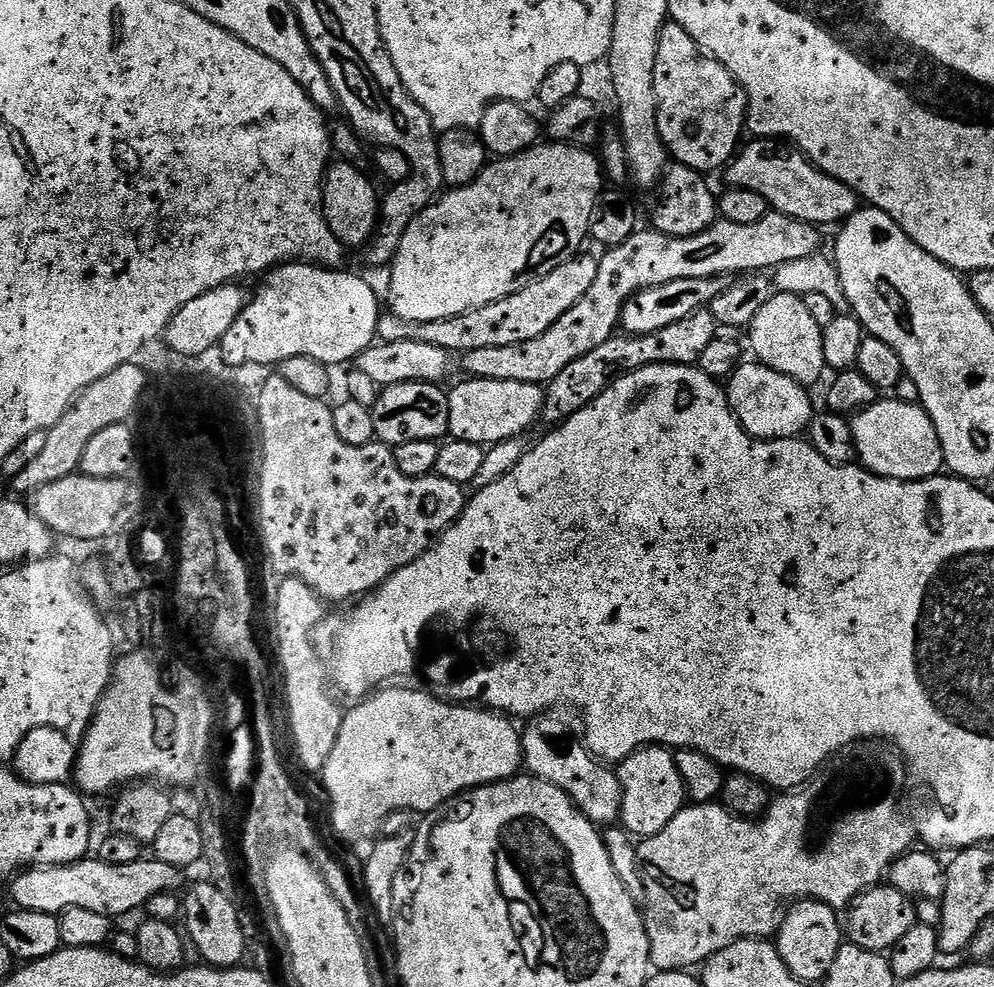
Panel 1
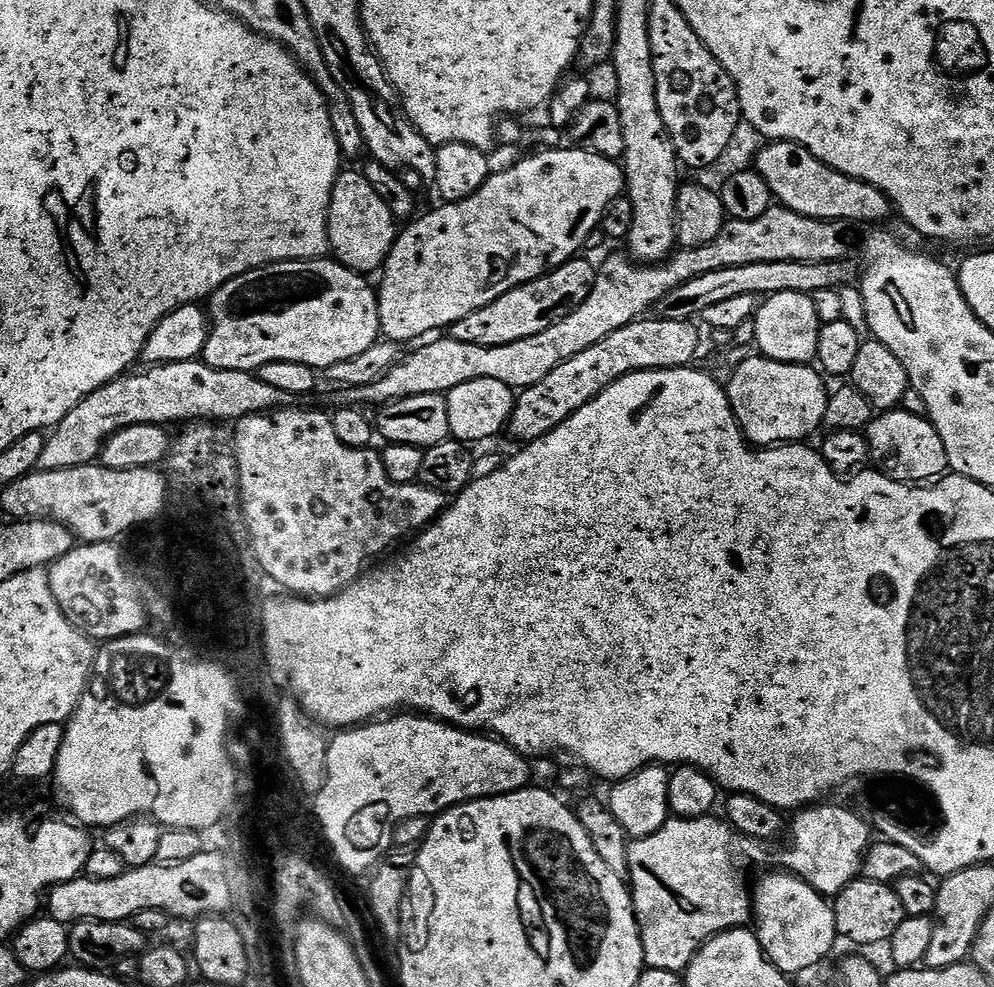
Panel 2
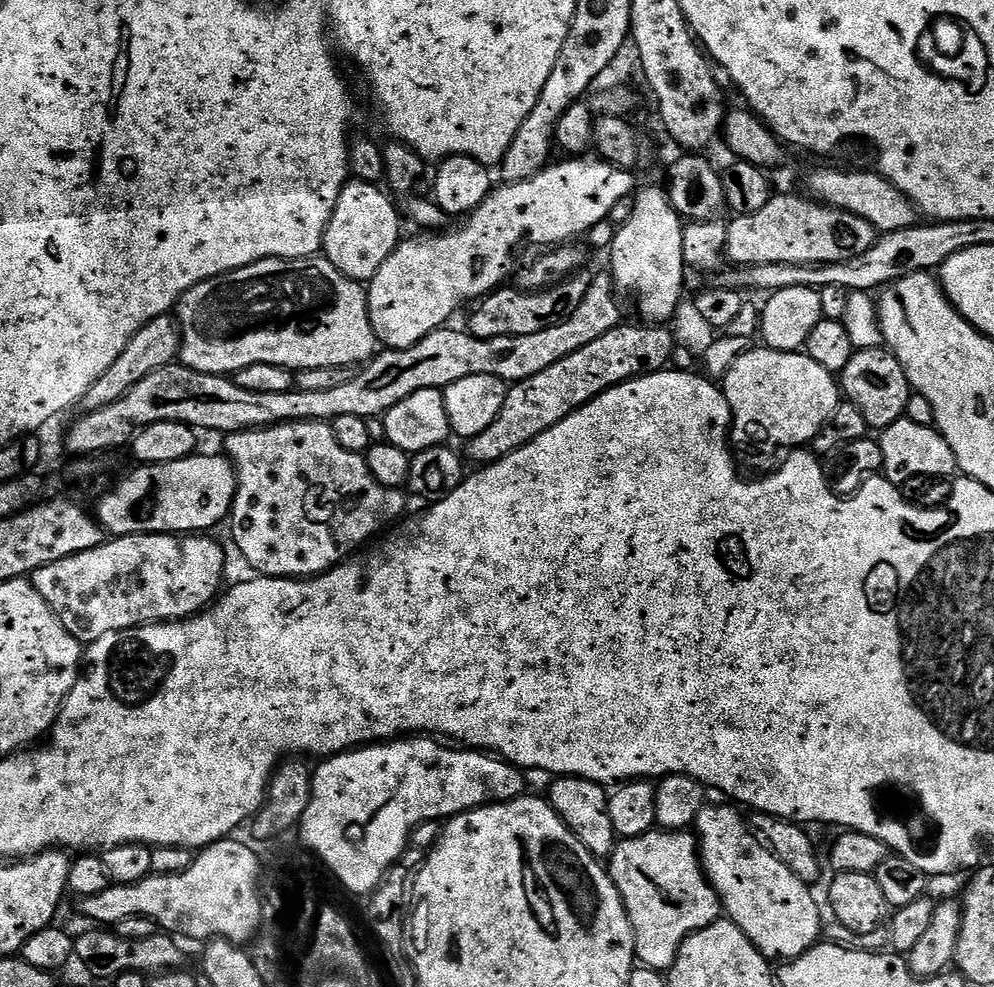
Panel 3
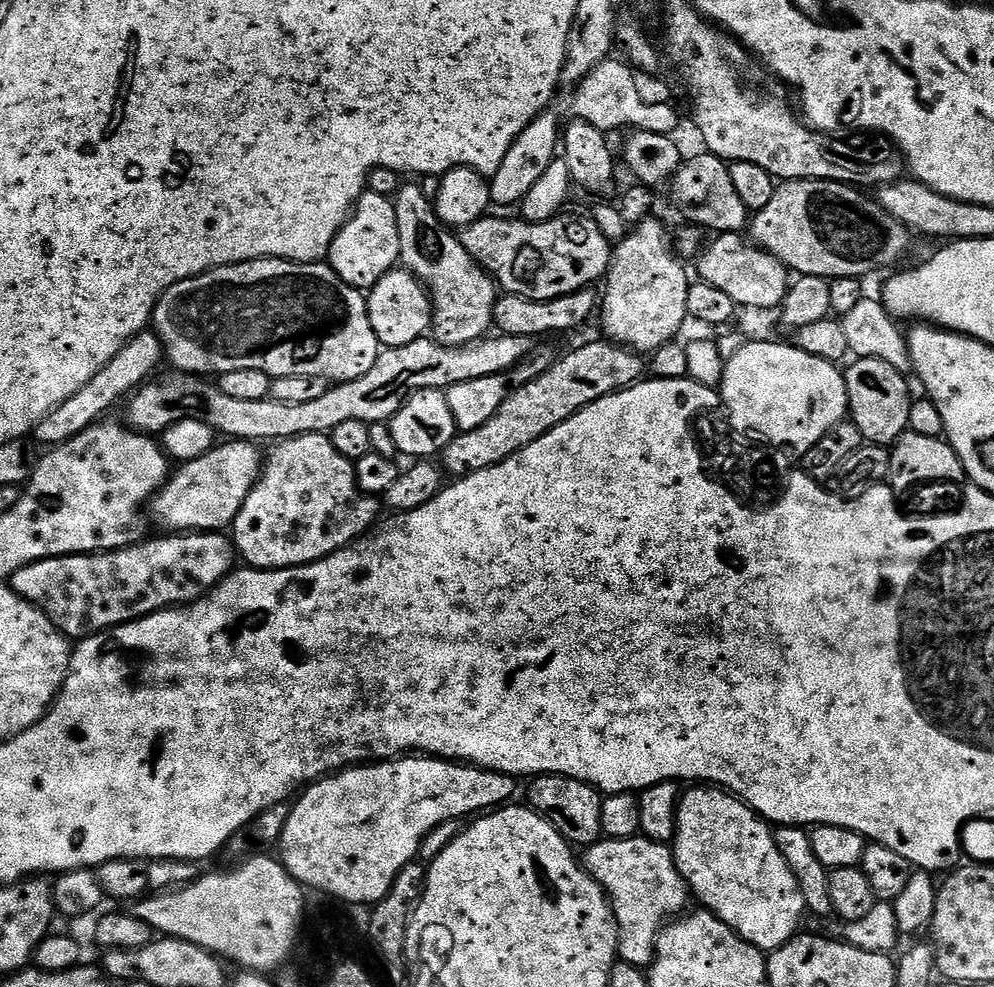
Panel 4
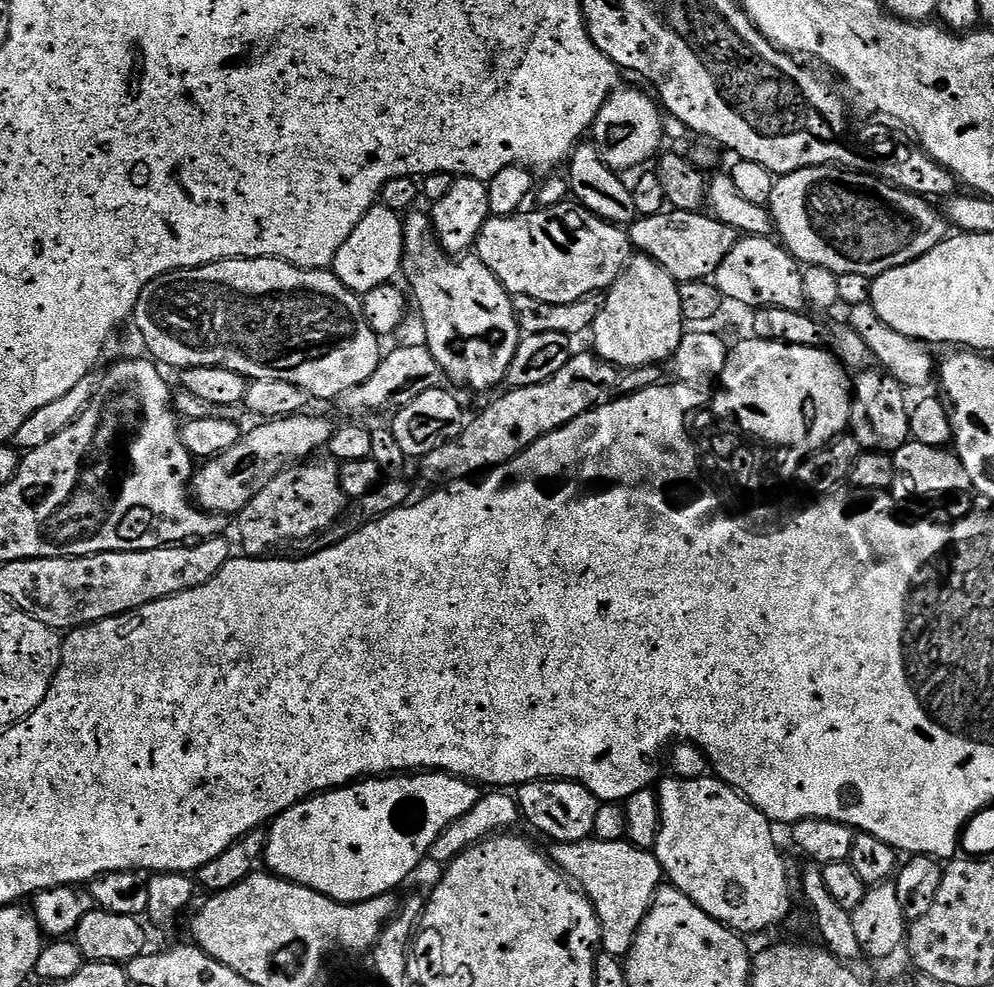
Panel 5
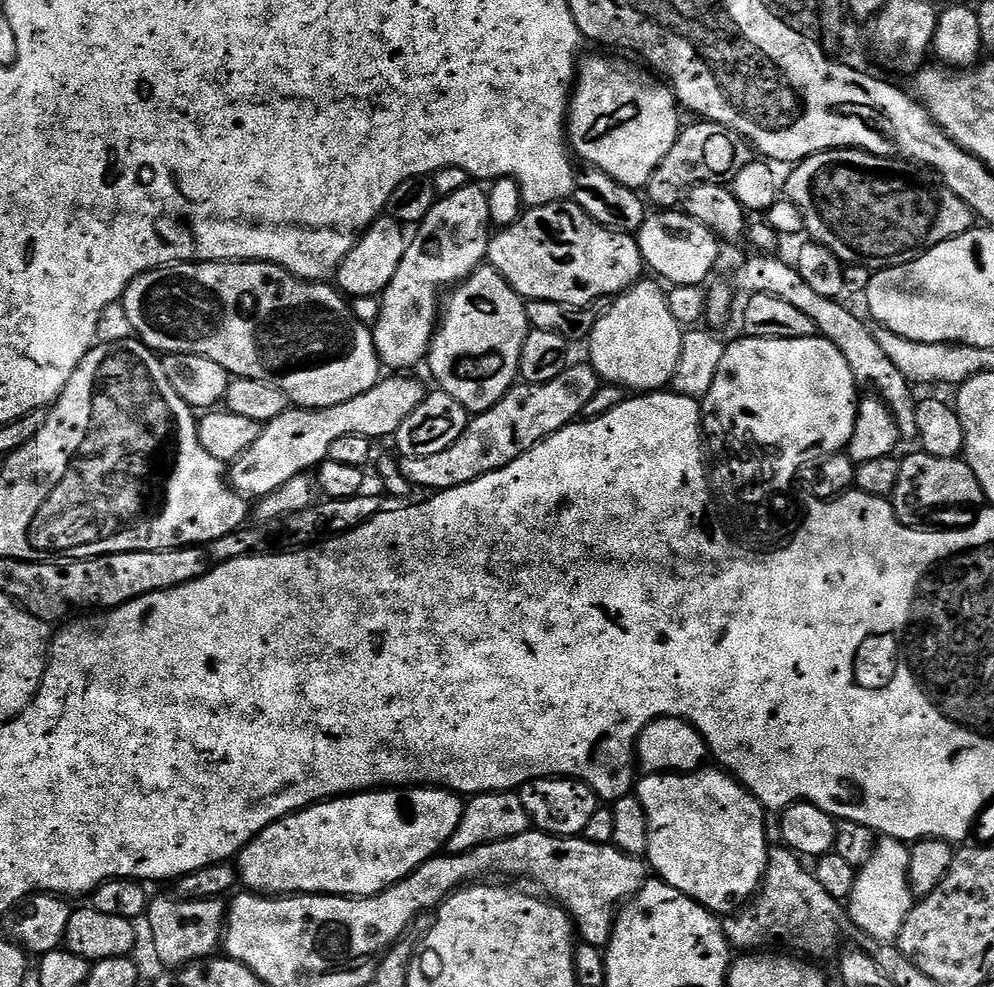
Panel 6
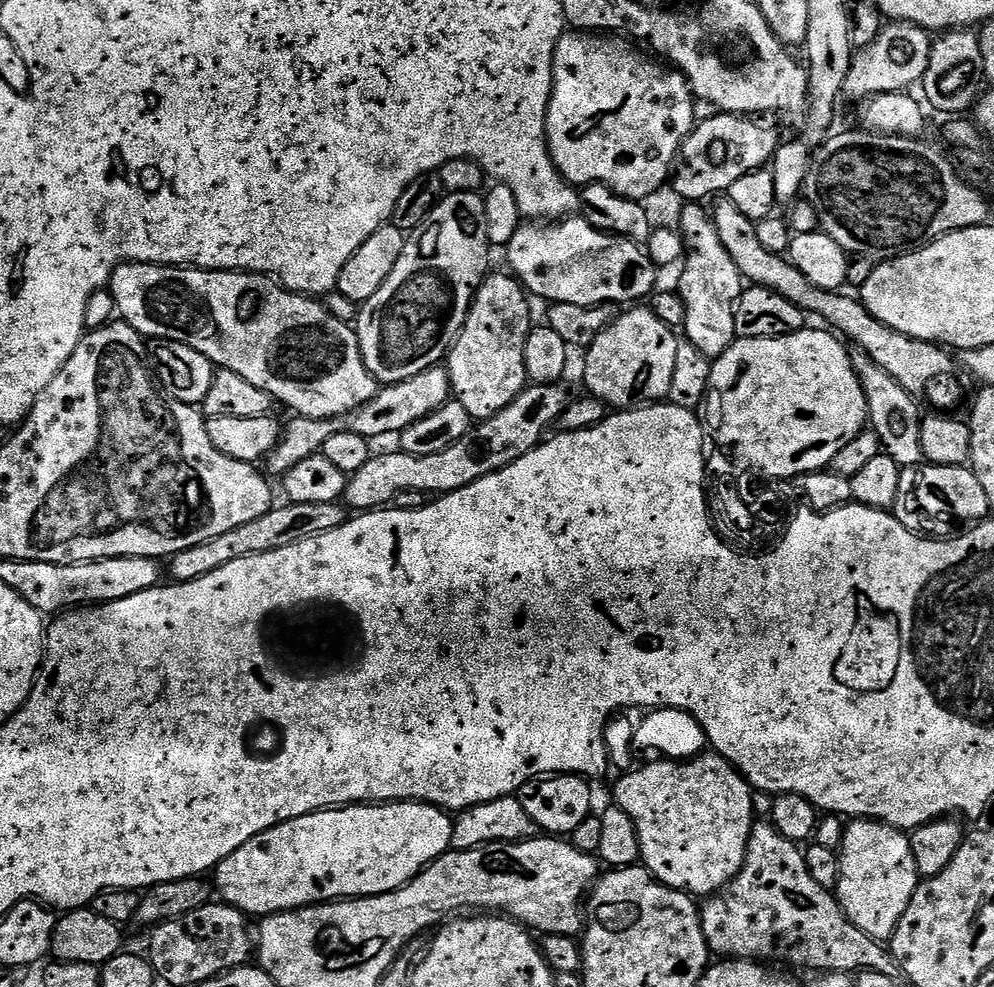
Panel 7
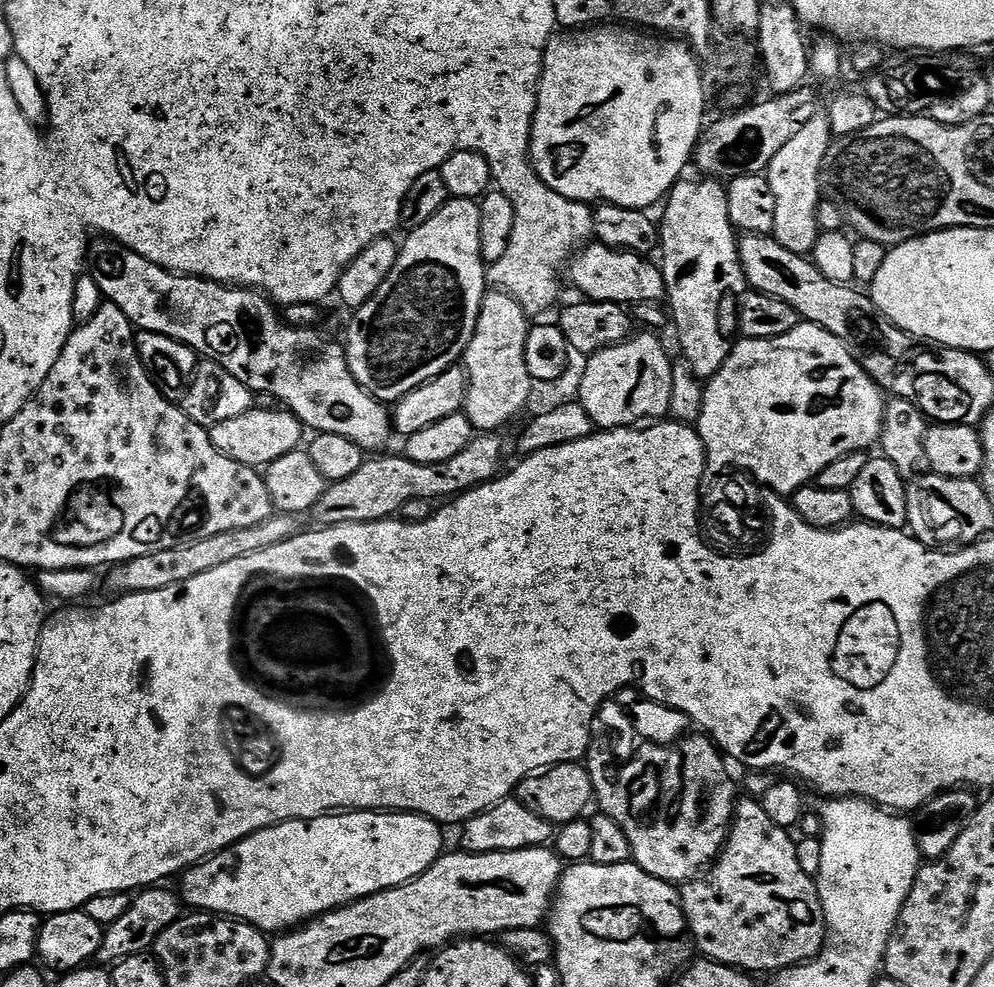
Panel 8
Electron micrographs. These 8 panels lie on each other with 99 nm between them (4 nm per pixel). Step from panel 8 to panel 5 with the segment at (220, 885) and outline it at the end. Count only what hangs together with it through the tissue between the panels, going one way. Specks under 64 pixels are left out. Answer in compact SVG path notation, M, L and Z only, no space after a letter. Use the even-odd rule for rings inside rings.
M421 771L419 774L389 774L383 778L365 778L355 784L347 784L344 788L334 788L330 792L322 792L319 796L312 796L309 800L304 800L296 804L290 810L286 810L281 816L271 821L267 829L268 845L264 850L263 863L271 875L279 876L281 880L291 880L293 884L301 884L307 888L312 888L315 892L330 897L331 900L338 900L341 904L360 904L364 900L372 900L376 896L387 896L396 888L423 860L431 853L434 842L446 826L450 826L474 802L478 802L482 795L481 789L475 783L462 780L459 776L450 776L447 772Z

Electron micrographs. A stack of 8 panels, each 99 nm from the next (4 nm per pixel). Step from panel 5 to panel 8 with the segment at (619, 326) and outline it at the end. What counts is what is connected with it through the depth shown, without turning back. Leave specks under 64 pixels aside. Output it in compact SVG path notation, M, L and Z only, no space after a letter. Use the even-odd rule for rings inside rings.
M648 330L641 333L588 357L578 402L597 429L631 428L669 415L673 357L666 354L659 335Z

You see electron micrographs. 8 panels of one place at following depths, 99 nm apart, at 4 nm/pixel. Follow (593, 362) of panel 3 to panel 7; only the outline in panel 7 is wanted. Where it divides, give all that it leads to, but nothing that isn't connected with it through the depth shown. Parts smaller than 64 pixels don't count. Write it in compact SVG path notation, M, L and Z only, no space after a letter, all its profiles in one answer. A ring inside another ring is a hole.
M564 382L555 384L532 384L520 393L506 410L494 414L489 420L481 420L469 428L468 434L454 446L442 450L442 454L415 456L399 450L385 456L373 455L362 466L362 470L348 476L348 486L344 489L343 503L349 509L361 512L375 512L391 505L396 495L403 491L425 494L443 494L462 490L522 458L534 450L549 435L548 427L555 425L560 415L567 410L574 399L573 389Z

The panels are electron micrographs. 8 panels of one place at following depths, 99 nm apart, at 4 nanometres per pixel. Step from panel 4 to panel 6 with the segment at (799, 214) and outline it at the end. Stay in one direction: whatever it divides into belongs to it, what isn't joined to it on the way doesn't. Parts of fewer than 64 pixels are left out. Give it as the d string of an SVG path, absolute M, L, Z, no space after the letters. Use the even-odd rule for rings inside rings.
M835 148L829 152L819 152L810 158L802 160L789 171L792 173L788 176L788 184L786 180L786 199L801 212L801 218L804 220L803 231L807 233L807 235L812 235L809 237L811 237L815 243L821 244L826 250L830 250L835 254L835 256L840 259L841 264L845 266L857 264L863 268L871 268L873 270L893 268L899 264L909 264L911 260L917 260L923 252L928 252L934 246L938 246L950 238L971 232L974 227L974 217L970 210L970 206L966 206L966 202L962 202L962 198L958 198L949 188L944 187L939 179L933 178L923 171L920 171L920 173L915 172L915 170L920 171L915 167L909 166L900 158L875 156L874 154L863 152L857 148Z

